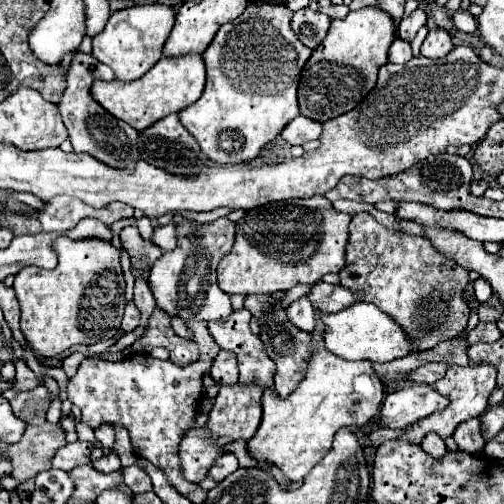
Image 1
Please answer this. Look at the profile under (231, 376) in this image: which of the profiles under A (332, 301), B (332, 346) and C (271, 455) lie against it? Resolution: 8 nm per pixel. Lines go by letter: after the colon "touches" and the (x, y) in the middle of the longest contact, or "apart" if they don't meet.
A: apart
B: apart
C: apart

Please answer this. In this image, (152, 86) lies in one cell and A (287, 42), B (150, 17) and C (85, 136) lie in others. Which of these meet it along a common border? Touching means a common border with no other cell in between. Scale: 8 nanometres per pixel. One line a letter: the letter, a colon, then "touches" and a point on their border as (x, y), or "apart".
A: touches (203, 88)
B: touches (142, 75)
C: touches (106, 109)

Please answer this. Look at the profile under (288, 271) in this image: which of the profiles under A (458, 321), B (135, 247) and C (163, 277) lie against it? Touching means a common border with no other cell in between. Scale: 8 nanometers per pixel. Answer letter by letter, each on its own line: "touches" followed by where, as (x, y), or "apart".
A: touches (346, 243)
B: apart
C: touches (223, 257)

